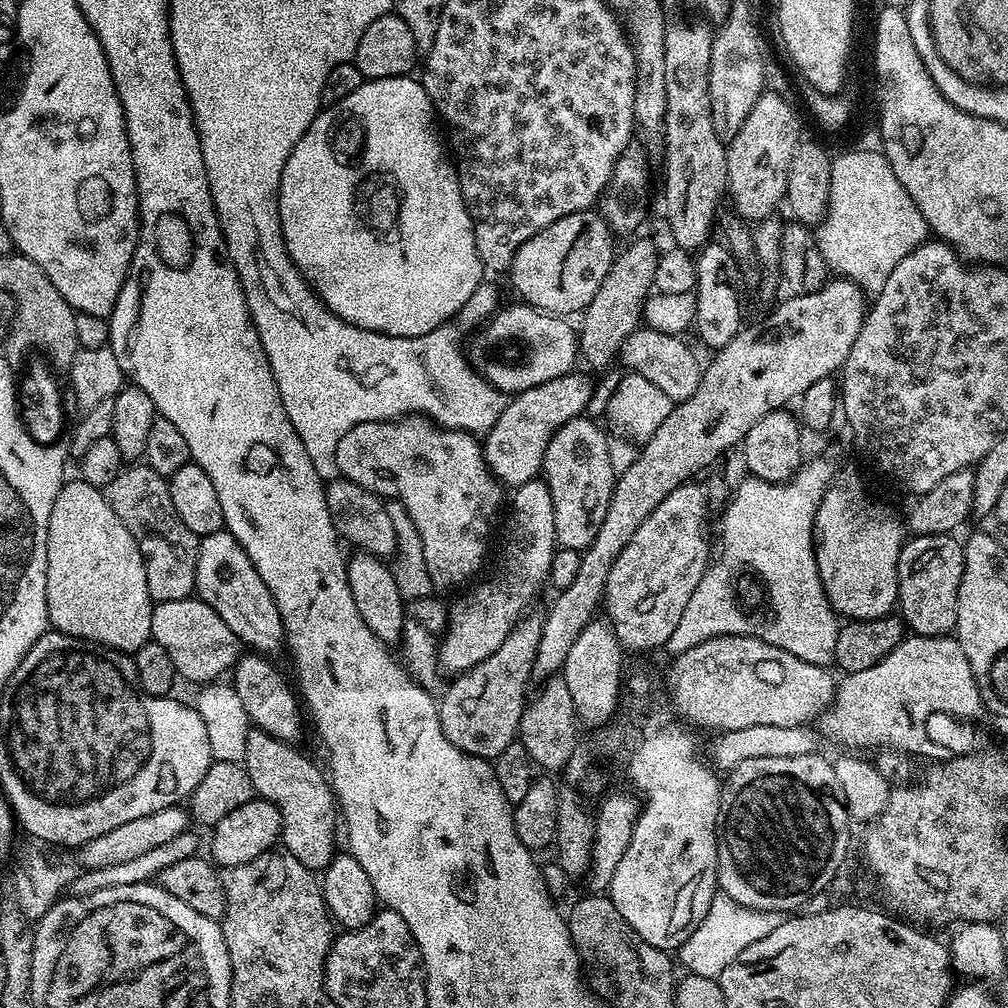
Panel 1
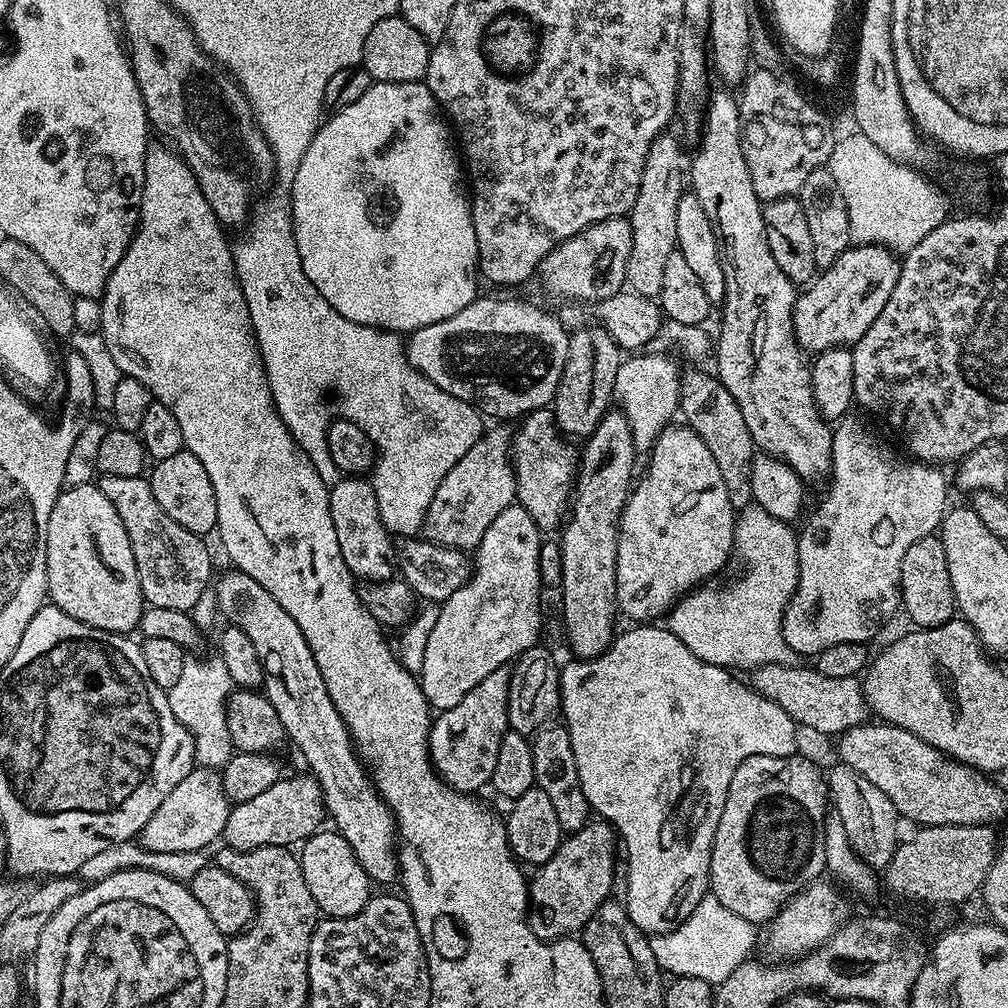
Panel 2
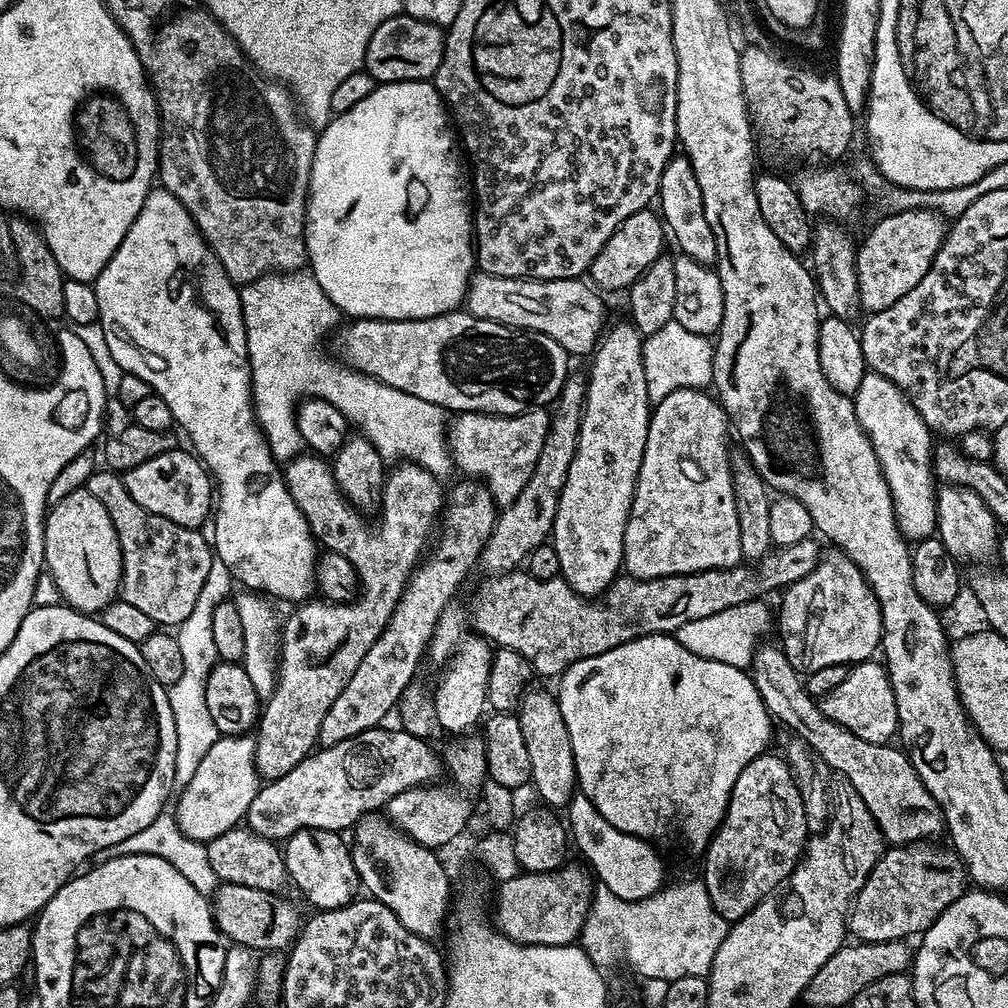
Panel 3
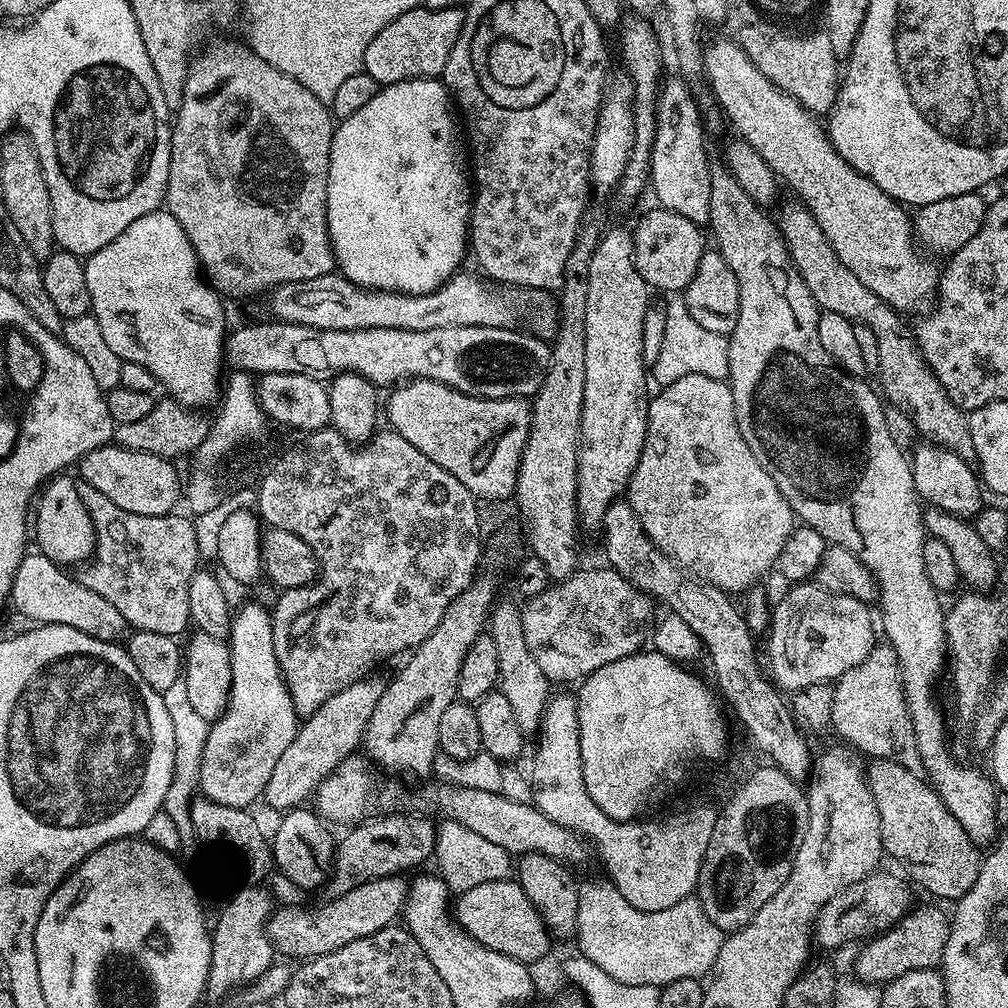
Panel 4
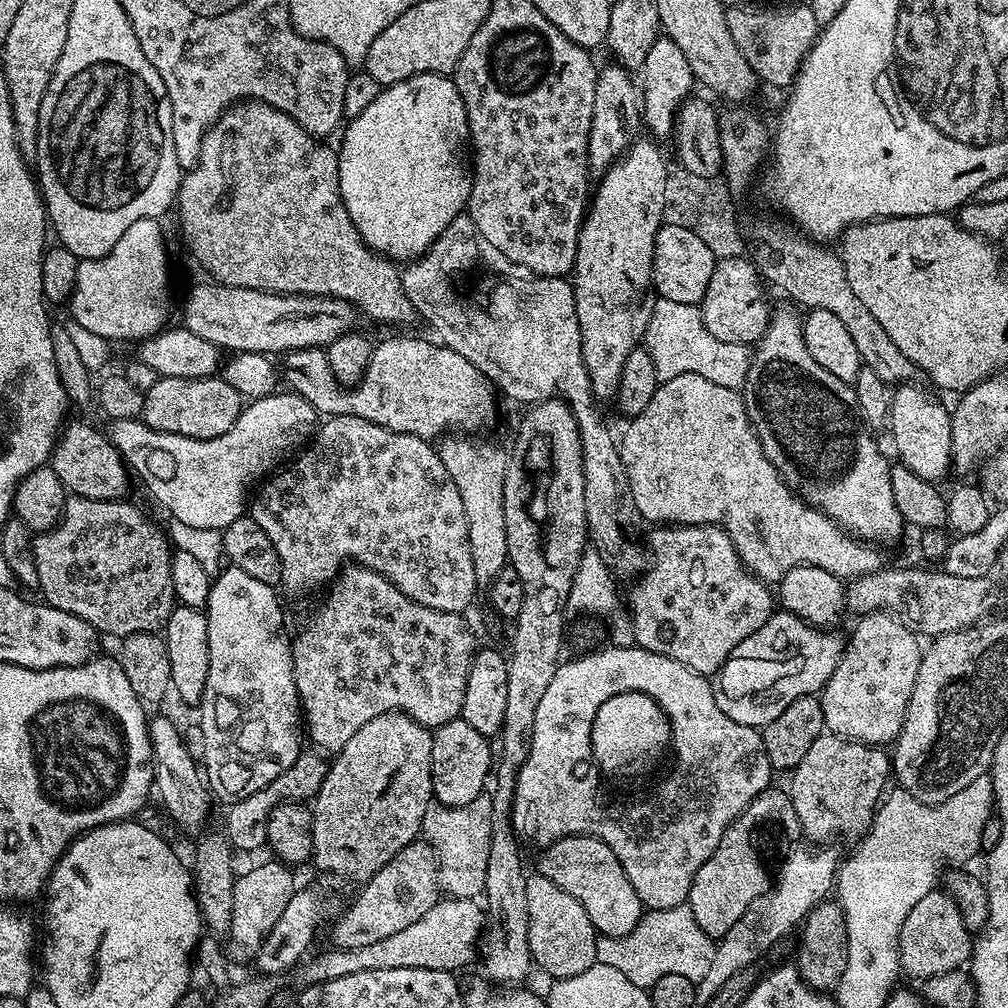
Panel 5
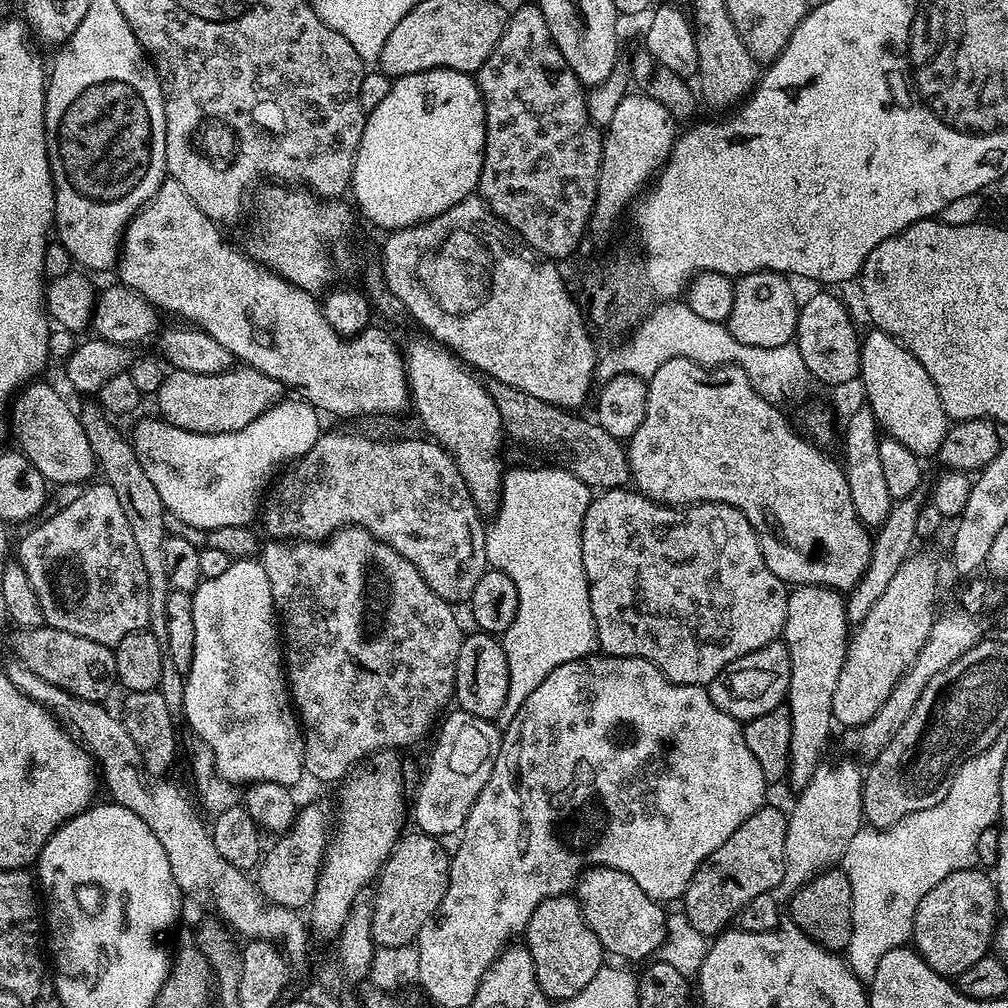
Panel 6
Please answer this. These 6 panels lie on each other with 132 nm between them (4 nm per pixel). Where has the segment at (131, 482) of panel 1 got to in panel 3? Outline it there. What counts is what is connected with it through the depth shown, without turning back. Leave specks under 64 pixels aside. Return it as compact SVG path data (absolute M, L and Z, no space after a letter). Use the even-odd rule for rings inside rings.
M96 470L86 487L102 506L106 506L106 514L110 514L110 522L114 522L118 534L118 546L122 552L119 599L143 610L158 626L177 626L189 617L205 585L214 557L213 545L206 542L200 530L178 526L178 522L170 522L170 518L142 510L142 506L130 498L123 475L103 471Z

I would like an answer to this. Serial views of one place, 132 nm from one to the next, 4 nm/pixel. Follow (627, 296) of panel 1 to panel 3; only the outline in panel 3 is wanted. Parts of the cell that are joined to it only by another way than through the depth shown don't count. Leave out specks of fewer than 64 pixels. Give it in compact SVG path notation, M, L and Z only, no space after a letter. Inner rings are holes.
M576 372L566 378L553 407L546 442L542 446L542 454L538 454L534 474L530 482L522 486L516 501L497 515L494 530L480 555L479 567L481 569L484 567L488 574L519 569L527 561L529 554L551 537L554 514L558 514L558 498L562 494L562 486L566 486L570 462L576 460L578 434L584 426L587 389L585 377L583 380Z

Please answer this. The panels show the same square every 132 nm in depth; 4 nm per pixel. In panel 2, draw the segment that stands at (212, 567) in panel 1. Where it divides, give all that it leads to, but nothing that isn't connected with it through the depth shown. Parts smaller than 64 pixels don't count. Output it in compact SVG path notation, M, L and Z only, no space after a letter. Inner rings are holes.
M228 570L224 577L217 579L214 584L219 615L228 619L227 623L233 628L242 630L254 642L254 651L258 654L258 662L262 662L264 671L264 683L262 691L264 697L274 706L278 718L282 721L285 737L294 747L300 751L304 759L307 771L318 782L318 786L324 795L324 806L327 819L332 820L331 827L339 832L346 842L350 842L350 850L362 862L362 870L366 870L368 879L377 885L388 884L397 879L398 876L398 837L396 835L395 817L392 809L386 806L386 802L380 798L380 793L370 783L365 769L362 767L358 754L354 749L351 737L348 735L348 728L342 722L342 716L334 706L330 698L330 690L326 690L326 682L322 678L322 670L314 662L314 654L302 634L298 630L298 622L274 602L270 590L262 590L250 574Z

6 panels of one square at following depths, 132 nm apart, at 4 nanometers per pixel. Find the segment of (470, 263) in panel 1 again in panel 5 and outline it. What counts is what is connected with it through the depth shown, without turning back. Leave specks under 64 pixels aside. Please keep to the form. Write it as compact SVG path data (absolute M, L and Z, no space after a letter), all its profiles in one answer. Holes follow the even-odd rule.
M418 74L387 85L362 114L351 117L347 124L343 129L344 141L338 147L340 189L346 210L368 247L393 262L411 262L468 207L472 172L469 161L464 161L464 147L469 147L470 137L462 94L451 75Z

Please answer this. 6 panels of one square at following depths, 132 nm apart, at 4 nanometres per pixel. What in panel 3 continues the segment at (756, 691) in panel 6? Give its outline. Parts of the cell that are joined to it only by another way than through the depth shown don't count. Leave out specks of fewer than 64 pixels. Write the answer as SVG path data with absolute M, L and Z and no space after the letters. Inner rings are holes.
M832 550L829 556L827 553L814 571L806 574L806 578L788 585L783 596L784 601L780 604L780 637L778 640L784 649L786 658L790 658L797 672L807 674L814 670L822 670L822 666L834 666L835 664L855 666L863 660L873 659L875 652L872 651L875 648L877 651L881 647L884 631L878 598L870 590L859 566L843 552Z

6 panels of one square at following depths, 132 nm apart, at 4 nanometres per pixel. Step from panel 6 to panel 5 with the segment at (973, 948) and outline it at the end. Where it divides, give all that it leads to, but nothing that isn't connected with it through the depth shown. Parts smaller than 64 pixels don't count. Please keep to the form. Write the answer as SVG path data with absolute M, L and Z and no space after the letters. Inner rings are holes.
M934 890L906 914L900 931L900 971L905 977L913 976L917 982L946 974L955 968L964 968L971 961L973 933L969 932L959 906L947 891Z

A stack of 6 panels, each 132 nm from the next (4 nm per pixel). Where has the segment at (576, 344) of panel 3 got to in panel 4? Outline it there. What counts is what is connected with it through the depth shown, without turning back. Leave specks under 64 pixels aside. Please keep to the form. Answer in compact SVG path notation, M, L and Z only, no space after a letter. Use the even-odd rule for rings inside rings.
M333 271L302 282L279 284L271 289L267 297L268 308L272 311L271 315L283 323L301 324L318 330L438 330L454 326L502 328L515 325L515 320L525 320L533 336L555 337L558 304L551 291L497 286L479 275L471 276L464 271L457 271L441 288L413 296L404 292L377 292L362 288Z

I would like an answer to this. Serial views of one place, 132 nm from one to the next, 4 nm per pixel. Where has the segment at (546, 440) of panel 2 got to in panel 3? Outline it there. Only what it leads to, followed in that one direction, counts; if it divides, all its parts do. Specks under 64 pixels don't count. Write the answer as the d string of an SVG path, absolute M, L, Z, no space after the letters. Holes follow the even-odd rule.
M532 407L526 412L513 416L491 416L485 412L462 412L451 417L446 428L448 437L448 454L452 458L453 465L464 471L463 475L475 478L487 488L492 496L492 501L497 509L509 508L516 501L522 486L530 482L534 474L534 466L538 462L538 454L542 454L542 446L546 442L550 412L547 407Z

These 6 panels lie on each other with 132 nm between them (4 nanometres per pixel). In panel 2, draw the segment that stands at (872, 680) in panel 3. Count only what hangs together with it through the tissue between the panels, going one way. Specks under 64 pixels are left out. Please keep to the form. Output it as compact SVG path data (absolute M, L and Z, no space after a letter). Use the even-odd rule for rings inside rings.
M767 664L751 673L751 687L772 700L790 718L796 720L801 729L821 732L824 736L839 737L840 733L865 723L869 715L868 703L864 700L864 685L855 676L835 680L826 678L815 667L797 666L787 668L781 664Z

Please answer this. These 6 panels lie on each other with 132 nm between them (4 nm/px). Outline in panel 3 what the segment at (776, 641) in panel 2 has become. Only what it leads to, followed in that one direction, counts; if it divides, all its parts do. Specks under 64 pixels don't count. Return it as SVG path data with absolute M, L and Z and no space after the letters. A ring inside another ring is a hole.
M757 598L734 606L730 610L710 614L710 618L698 618L694 622L686 622L675 632L676 641L686 646L686 650L702 658L710 658L714 662L726 662L726 666L747 669L752 663L756 649L767 637L764 635L768 632L768 608L764 603L763 599Z

